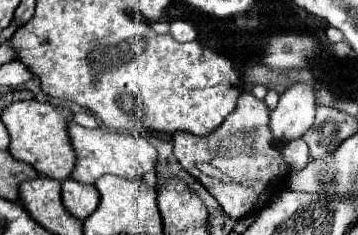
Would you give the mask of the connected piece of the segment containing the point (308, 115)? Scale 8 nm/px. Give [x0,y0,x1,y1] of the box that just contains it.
[271,83,315,141]

